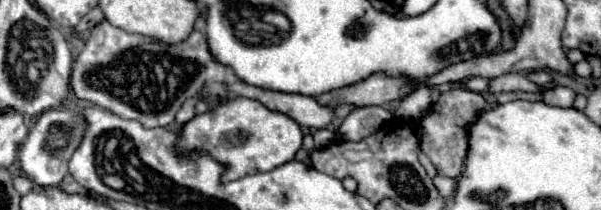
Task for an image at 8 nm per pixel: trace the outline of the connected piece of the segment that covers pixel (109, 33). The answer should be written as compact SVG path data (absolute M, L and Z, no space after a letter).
M101 21L97 27L91 29L85 49L79 53L79 57L73 63L71 87L79 99L105 107L105 109L111 109L115 115L119 115L123 119L141 121L145 127L167 127L175 121L177 111L181 109L181 105L187 99L191 99L195 95L203 95L203 97L223 95L227 73L229 73L229 69L225 65L213 61L209 47L207 47L205 33L193 31L179 45L165 45L163 41L157 41L153 37L133 35L133 33L127 33L127 31L111 25L109 21Z

